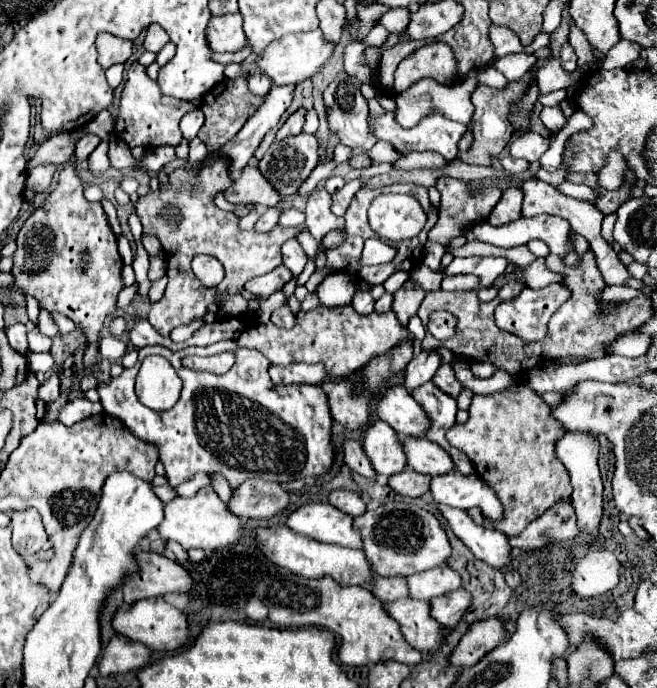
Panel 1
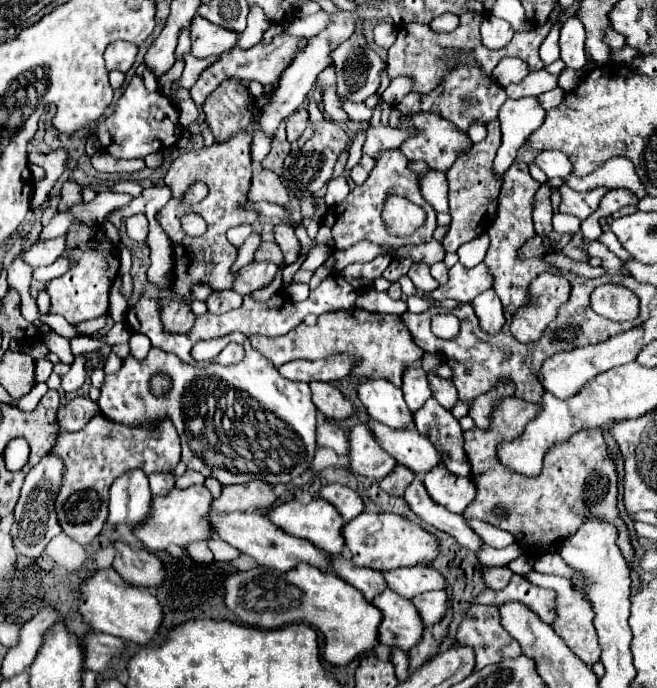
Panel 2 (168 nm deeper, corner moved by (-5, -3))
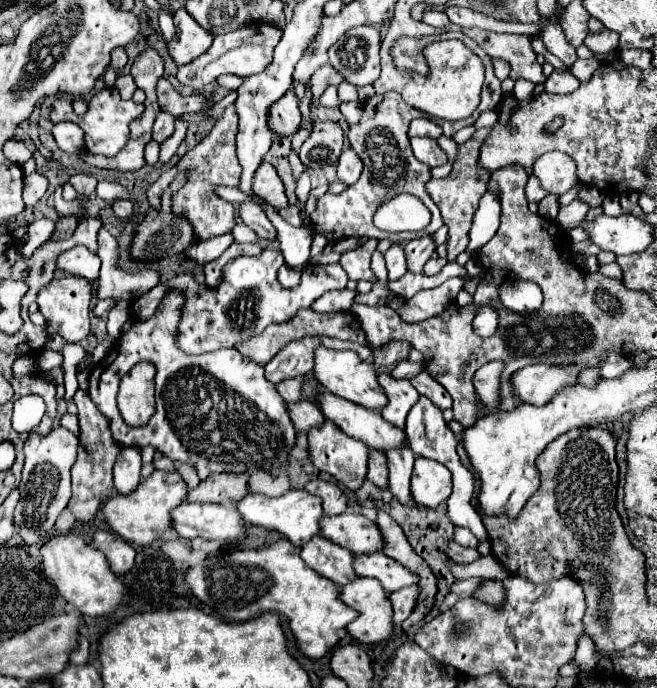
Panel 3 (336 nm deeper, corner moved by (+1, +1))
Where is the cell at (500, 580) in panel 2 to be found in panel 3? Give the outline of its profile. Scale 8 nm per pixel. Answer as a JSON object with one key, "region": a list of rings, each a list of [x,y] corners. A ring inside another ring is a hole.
{"region":[[[451,540],[451,542],[449,542],[449,546],[447,546],[445,554],[447,554],[451,560],[459,562],[459,564],[469,564],[469,562],[473,562],[473,560],[477,560],[477,558],[479,558],[477,548],[461,546],[461,544],[457,544],[455,540]]]}

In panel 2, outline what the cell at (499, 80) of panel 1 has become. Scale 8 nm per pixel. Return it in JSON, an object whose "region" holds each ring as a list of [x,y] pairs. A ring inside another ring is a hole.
{"region":[[[547,70],[531,72],[523,82],[505,86],[507,98],[521,98],[521,96],[539,96],[551,88],[557,88],[557,76],[549,74]]]}

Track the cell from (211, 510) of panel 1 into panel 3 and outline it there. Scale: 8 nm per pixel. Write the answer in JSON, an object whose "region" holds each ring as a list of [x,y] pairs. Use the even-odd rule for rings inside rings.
{"region":[[[155,470],[151,476],[147,476],[133,494],[113,494],[107,502],[101,506],[101,514],[107,522],[107,526],[117,532],[121,538],[125,538],[131,544],[151,544],[157,538],[157,532],[171,528],[171,510],[179,506],[187,498],[187,484],[177,472],[163,472]]]}

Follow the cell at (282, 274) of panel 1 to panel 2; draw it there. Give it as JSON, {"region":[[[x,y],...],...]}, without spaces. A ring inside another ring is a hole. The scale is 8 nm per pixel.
{"region":[[[267,262],[249,264],[249,266],[245,266],[245,268],[239,272],[233,290],[245,296],[245,294],[251,294],[253,290],[265,288],[265,286],[269,286],[269,284],[273,282],[277,270],[279,270],[277,264],[267,264]]]}

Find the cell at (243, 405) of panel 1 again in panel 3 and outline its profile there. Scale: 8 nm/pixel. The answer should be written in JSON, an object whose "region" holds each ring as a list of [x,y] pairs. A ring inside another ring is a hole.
{"region":[[[169,290],[157,312],[143,322],[137,320],[119,338],[113,350],[89,372],[89,398],[109,420],[111,434],[117,424],[119,444],[135,448],[149,444],[171,460],[195,466],[199,478],[207,478],[215,472],[267,472],[267,462],[275,468],[281,466],[295,444],[295,428],[287,414],[287,402],[283,402],[277,394],[275,384],[265,378],[263,366],[241,356],[235,348],[185,354],[177,346],[177,324],[181,320],[183,306],[185,296],[179,290]],[[141,360],[151,360],[157,368],[157,410],[147,426],[131,428],[123,422],[115,398],[119,378]]]}

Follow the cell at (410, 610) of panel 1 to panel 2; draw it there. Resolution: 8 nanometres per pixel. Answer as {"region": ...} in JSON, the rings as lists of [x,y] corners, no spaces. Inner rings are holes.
{"region":[[[387,588],[373,600],[373,606],[383,612],[379,632],[385,646],[399,646],[403,650],[411,650],[421,642],[425,624],[421,622],[421,616],[417,614],[417,608],[411,600],[401,598]]]}

